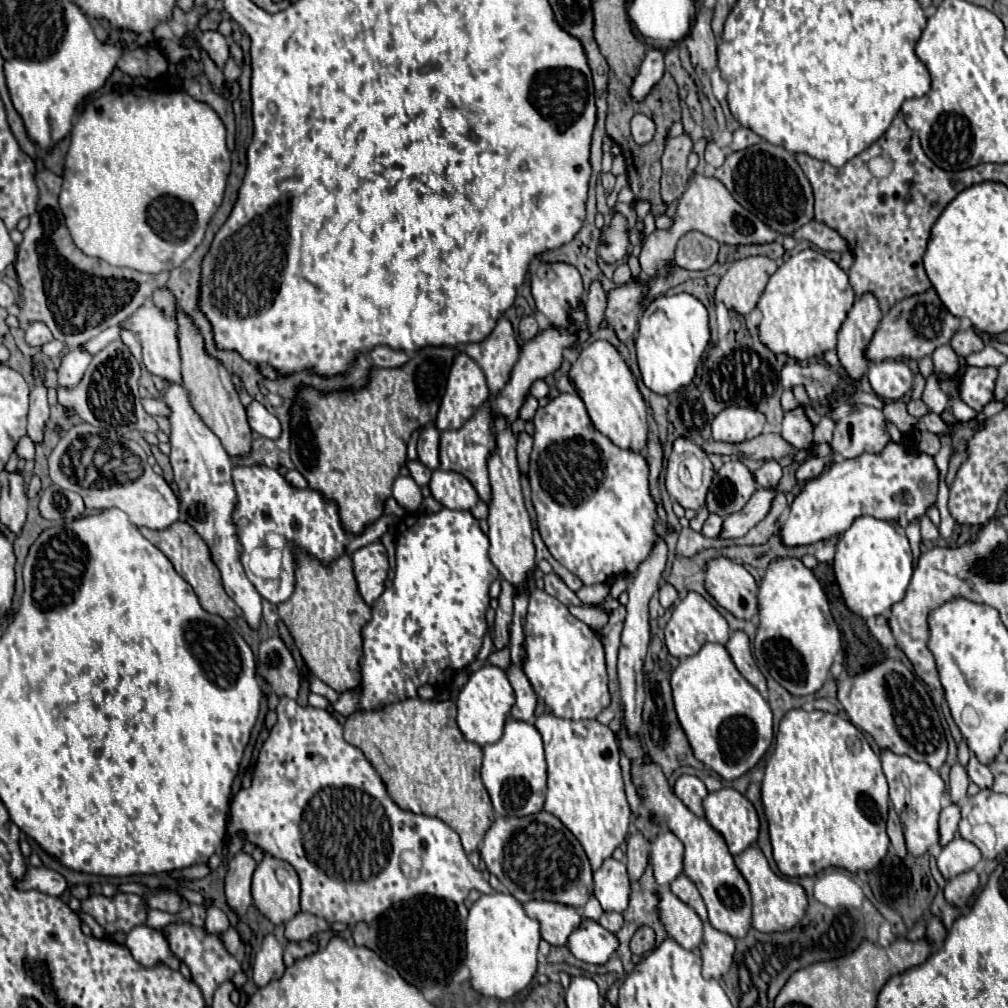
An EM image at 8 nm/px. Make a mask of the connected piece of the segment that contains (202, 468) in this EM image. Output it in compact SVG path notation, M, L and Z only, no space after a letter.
M167 384L165 402L171 408L171 466L175 474L175 482L181 492L181 512L183 520L189 522L197 534L207 542L211 548L213 560L223 576L225 592L235 600L235 604L241 608L243 618L247 624L257 630L261 622L261 596L255 590L255 586L249 582L249 578L243 572L241 560L239 560L239 538L235 532L235 526L231 522L231 512L235 508L235 488L231 482L231 470L233 464L229 460L229 454L225 452L219 438L205 426L205 422L199 418L199 414L191 408L187 390L179 384Z

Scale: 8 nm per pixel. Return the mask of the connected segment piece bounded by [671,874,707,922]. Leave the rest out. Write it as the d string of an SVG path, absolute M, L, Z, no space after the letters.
M679 874L673 882L671 882L671 892L683 900L685 904L689 904L693 910L697 910L697 914L701 916L701 920L705 922L707 920L707 908L703 904L703 898L699 894L699 890L695 888L695 884L685 876L685 874Z

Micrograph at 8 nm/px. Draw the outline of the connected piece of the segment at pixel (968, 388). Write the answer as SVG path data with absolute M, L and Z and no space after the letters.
M967 366L967 370L959 380L959 398L973 410L981 412L993 400L995 380L997 380L997 368L993 366L985 368Z

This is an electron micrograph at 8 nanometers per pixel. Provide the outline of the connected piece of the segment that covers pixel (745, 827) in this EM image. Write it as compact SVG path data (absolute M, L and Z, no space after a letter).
M735 788L709 792L703 800L703 808L705 818L717 832L723 834L733 856L757 842L759 816L753 804Z

